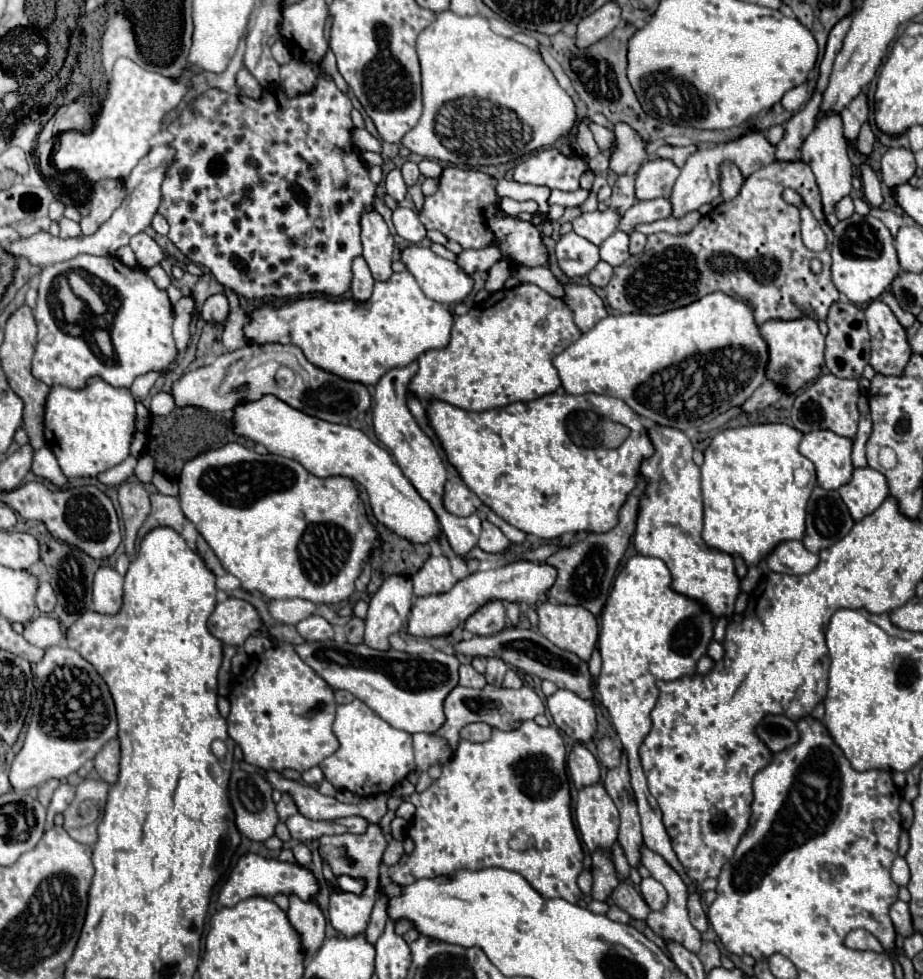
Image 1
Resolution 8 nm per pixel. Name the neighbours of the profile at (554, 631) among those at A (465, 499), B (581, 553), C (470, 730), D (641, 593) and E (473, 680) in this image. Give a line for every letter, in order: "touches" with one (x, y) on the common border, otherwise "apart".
A: apart
B: touches (573, 605)
C: apart
D: touches (597, 639)
E: apart

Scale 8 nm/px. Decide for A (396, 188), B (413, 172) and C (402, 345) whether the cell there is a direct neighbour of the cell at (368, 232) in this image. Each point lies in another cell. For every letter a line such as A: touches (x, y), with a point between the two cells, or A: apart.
A: apart
B: apart
C: touches (386, 280)

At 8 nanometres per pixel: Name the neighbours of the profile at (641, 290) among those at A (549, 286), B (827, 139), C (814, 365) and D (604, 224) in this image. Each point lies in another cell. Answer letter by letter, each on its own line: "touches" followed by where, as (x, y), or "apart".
A: apart
B: touches (816, 184)
C: touches (790, 320)
D: apart

